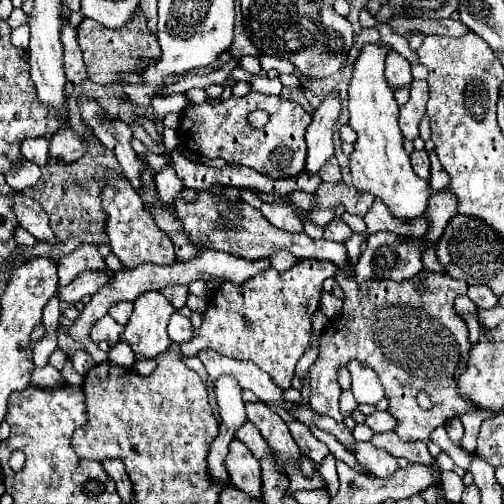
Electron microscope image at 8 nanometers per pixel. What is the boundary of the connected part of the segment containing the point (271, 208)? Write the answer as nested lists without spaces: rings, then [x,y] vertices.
[[[263,204],[261,212],[279,230],[285,230],[285,232],[303,232],[303,222],[299,220],[299,216],[295,216],[295,210],[289,208],[289,206]]]

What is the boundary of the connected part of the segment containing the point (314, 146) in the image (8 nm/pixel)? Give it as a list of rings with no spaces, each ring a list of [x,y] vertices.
[[[337,92],[329,94],[323,104],[315,110],[313,122],[307,128],[307,160],[305,160],[305,172],[315,176],[319,170],[327,164],[327,160],[333,156],[333,124],[339,118],[341,112],[341,100],[337,98]]]

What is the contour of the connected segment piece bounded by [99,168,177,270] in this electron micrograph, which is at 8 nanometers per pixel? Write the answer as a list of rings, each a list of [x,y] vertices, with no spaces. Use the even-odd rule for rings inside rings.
[[[105,168],[99,180],[103,182],[101,210],[107,214],[105,234],[109,238],[109,244],[113,246],[113,254],[119,256],[123,268],[133,270],[145,262],[165,264],[165,266],[175,264],[177,260],[175,260],[173,242],[169,240],[169,236],[165,236],[165,232],[161,232],[161,228],[157,228],[157,224],[153,224],[153,218],[149,216],[149,212],[145,212],[143,202],[129,184],[129,180],[113,168]]]

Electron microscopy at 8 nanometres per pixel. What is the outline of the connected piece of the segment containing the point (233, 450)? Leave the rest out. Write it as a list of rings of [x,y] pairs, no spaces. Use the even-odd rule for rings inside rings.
[[[231,440],[231,444],[229,444],[227,468],[229,468],[229,478],[231,478],[233,486],[243,490],[247,496],[253,496],[253,498],[263,496],[259,460],[239,440]]]

